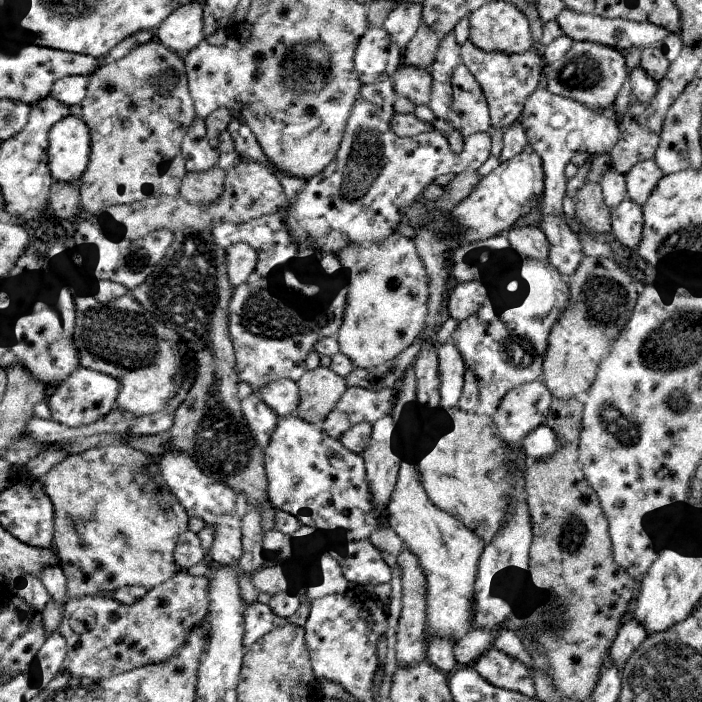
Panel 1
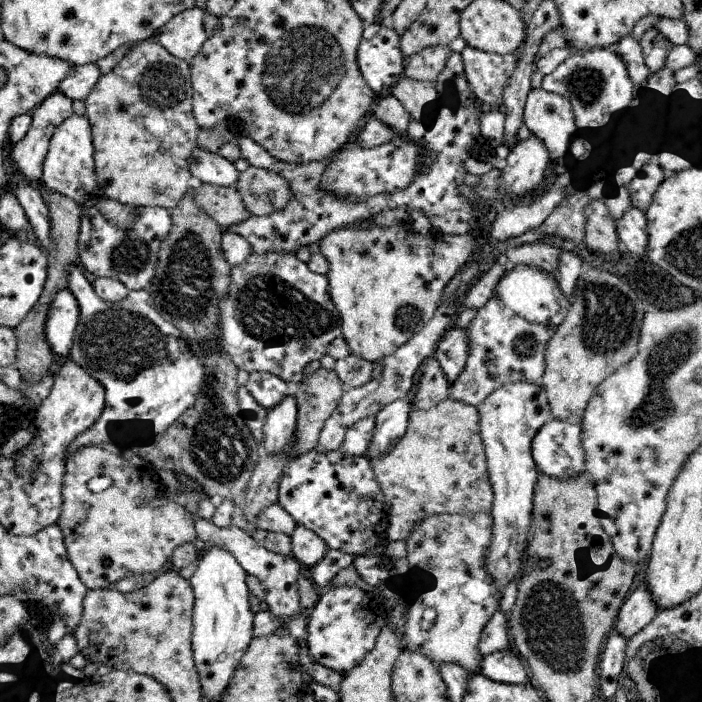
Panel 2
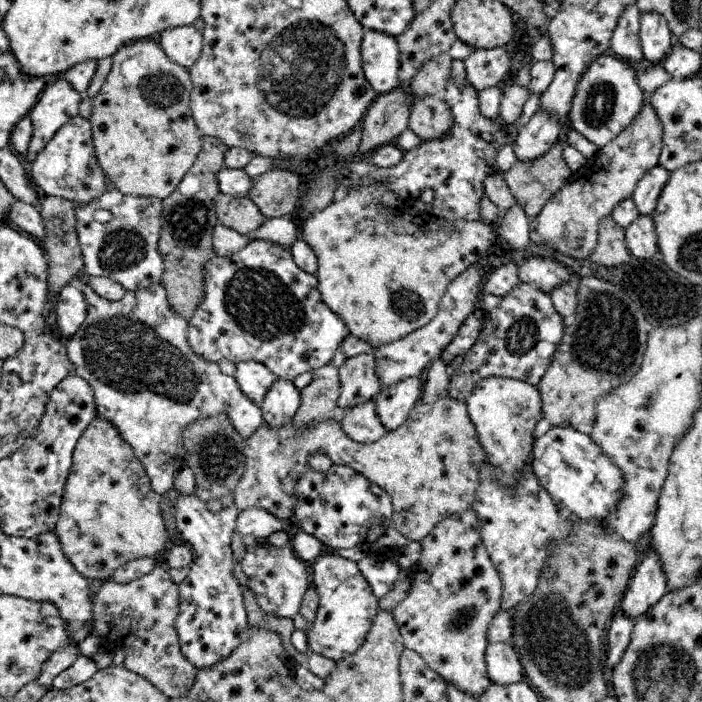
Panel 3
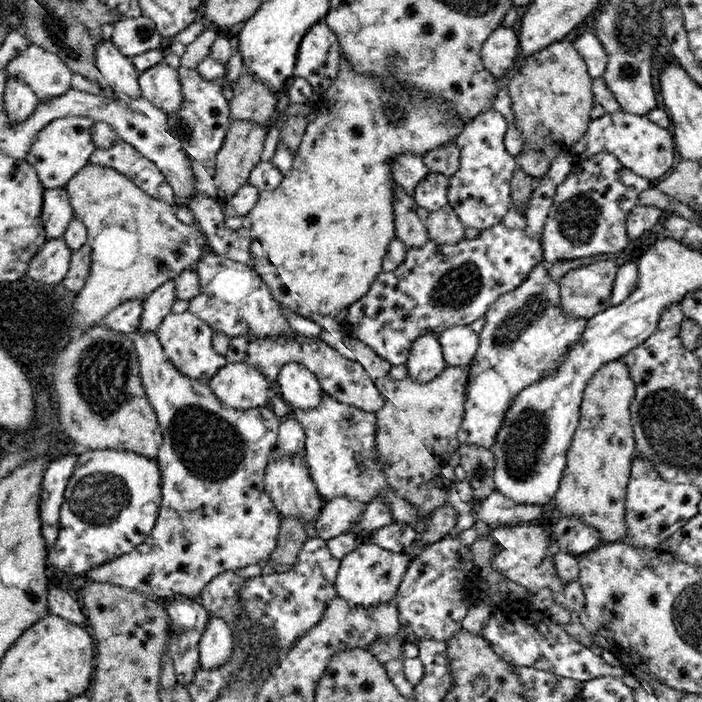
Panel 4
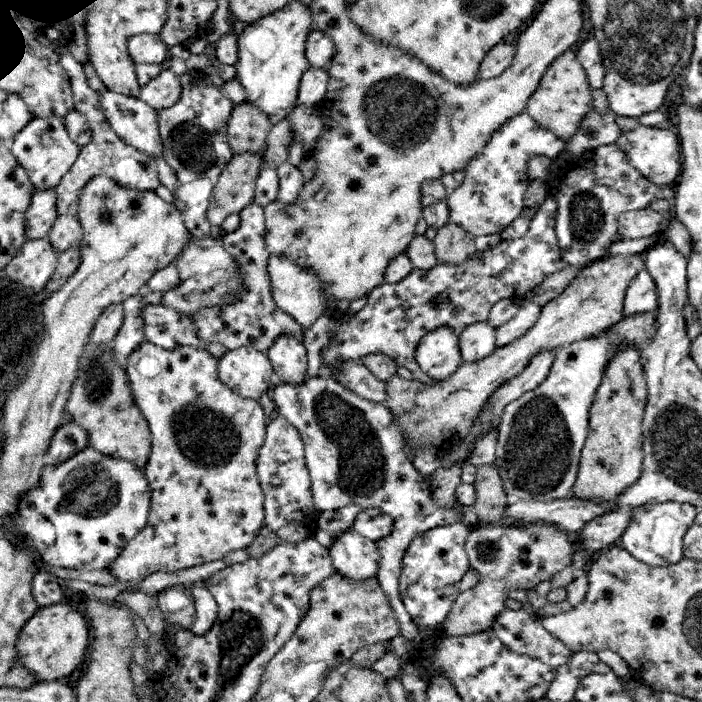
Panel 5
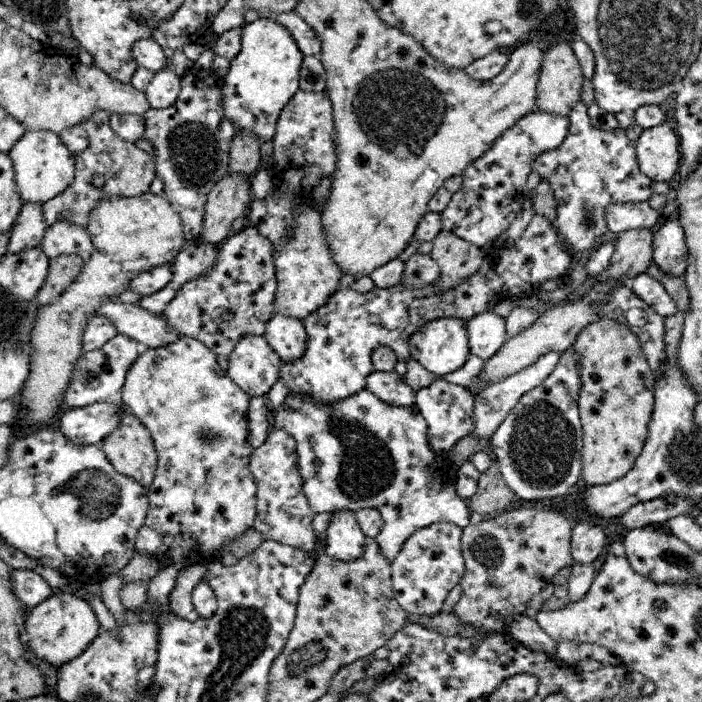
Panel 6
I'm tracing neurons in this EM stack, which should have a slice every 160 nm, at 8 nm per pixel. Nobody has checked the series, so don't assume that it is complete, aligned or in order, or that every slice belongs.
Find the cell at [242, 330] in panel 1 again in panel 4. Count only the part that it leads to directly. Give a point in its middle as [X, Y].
[441, 286]

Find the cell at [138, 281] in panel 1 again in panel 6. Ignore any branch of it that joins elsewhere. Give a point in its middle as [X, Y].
[594, 168]

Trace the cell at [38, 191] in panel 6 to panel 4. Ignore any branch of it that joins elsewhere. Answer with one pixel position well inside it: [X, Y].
[63, 149]

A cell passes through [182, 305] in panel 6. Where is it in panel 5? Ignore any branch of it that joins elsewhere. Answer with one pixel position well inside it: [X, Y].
[256, 320]

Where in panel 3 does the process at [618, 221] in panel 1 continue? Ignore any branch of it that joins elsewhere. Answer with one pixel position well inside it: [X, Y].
[639, 237]

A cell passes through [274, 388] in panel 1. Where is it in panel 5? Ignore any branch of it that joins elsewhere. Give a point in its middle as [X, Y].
[478, 340]

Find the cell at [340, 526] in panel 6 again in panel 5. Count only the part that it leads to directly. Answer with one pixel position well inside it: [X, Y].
[354, 556]

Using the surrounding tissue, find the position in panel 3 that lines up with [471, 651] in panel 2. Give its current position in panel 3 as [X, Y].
[471, 651]

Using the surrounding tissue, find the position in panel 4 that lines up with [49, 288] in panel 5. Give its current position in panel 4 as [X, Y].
[57, 297]

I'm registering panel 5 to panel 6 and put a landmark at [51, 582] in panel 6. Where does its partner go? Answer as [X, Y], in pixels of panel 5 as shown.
[51, 582]

